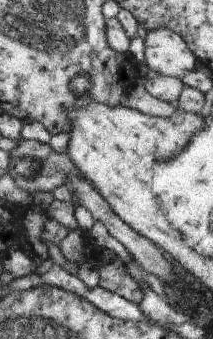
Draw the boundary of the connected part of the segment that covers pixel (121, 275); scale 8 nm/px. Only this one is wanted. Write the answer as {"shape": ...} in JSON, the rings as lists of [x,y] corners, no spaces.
{"shape":[[[117,258],[114,263],[104,263],[99,267],[98,287],[110,293],[119,295],[122,299],[132,303],[139,303],[142,299],[140,286],[122,268],[121,261]]]}

